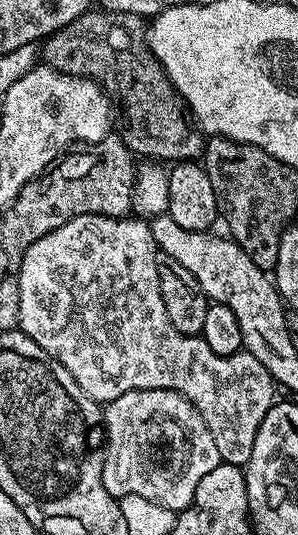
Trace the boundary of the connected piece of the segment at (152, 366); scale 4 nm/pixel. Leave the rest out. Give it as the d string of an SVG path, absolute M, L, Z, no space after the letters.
M133 215L73 217L27 247L19 271L18 326L47 355L71 371L71 379L87 391L92 401L108 403L136 389L170 389L183 395L207 423L222 462L244 467L251 459L255 435L259 435L267 411L275 404L273 376L255 355L244 351L226 357L215 355L201 336L185 335L175 329L160 295L158 256L148 220Z

